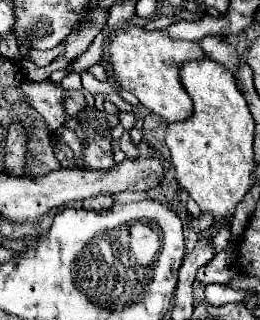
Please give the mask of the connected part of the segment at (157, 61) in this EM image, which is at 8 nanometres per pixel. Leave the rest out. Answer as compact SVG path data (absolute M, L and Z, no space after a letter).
M127 26L111 34L107 48L109 64L113 68L115 82L139 98L139 102L165 122L187 120L193 114L193 102L179 82L179 64L185 60L203 58L199 44L185 40L171 40L165 30L145 30L141 26Z

